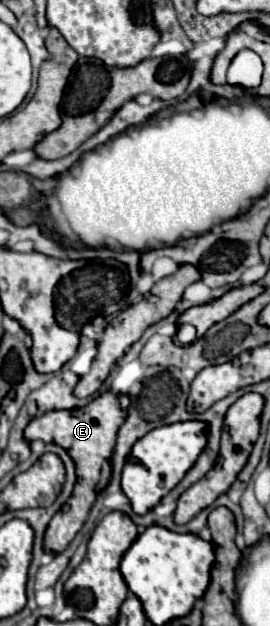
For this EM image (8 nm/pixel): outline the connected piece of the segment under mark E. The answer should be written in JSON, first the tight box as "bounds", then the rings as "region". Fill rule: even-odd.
{"bounds":[23,393,129,553],"region":[[[103,393],[95,397],[91,403],[87,403],[83,409],[73,409],[73,411],[47,411],[39,417],[35,417],[23,437],[25,441],[45,441],[45,443],[55,443],[63,447],[69,457],[75,463],[75,473],[77,473],[77,483],[73,489],[73,495],[67,499],[67,503],[57,511],[57,515],[51,519],[45,537],[43,537],[43,547],[47,553],[61,553],[65,547],[71,543],[71,539],[77,535],[81,525],[87,519],[87,513],[91,505],[95,503],[97,491],[99,491],[99,479],[101,479],[101,467],[103,461],[107,461],[113,455],[113,443],[119,425],[125,421],[125,411],[129,405],[127,395],[113,395],[113,393]]]}

